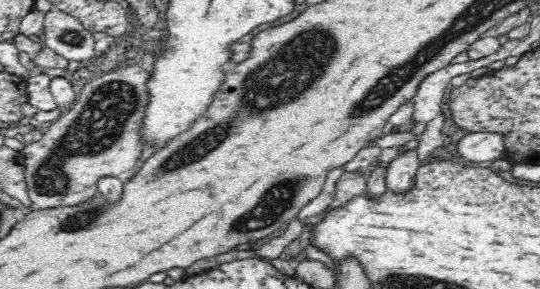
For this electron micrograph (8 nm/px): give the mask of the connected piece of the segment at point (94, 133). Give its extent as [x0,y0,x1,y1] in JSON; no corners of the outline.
[20,64,149,210]

